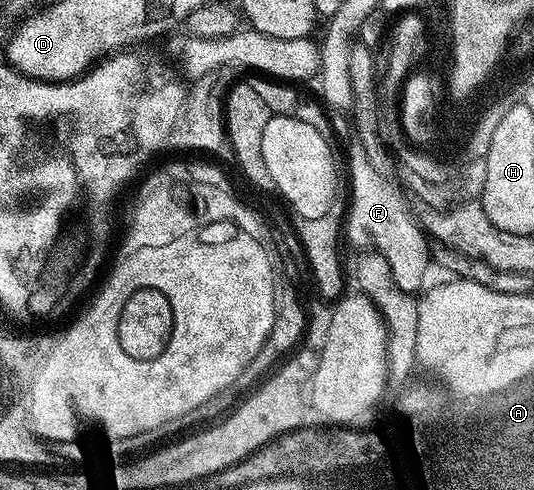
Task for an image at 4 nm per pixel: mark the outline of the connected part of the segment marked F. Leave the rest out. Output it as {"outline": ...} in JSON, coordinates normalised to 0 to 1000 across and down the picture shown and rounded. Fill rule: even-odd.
{"outline":[[[663,290],[652,310],[655,400],[644,451],[646,492],[674,510],[700,508],[717,520],[732,549],[742,584],[775,600],[787,592],[790,561],[805,533],[805,498],[794,469],[770,437],[755,390],[742,388],[704,347],[682,298]]]}

